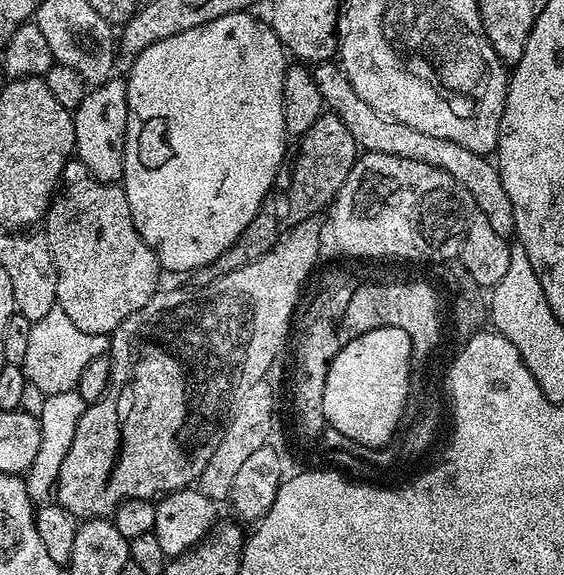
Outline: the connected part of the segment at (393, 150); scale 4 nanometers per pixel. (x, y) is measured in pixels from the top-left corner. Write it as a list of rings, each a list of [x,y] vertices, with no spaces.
[[[340,63],[315,64],[311,71],[326,109],[346,124],[361,152],[395,154],[399,158],[411,158],[415,162],[423,162],[451,174],[451,178],[455,178],[459,186],[463,186],[473,195],[476,211],[489,219],[495,234],[506,238],[514,235],[515,210],[511,206],[511,198],[507,198],[507,190],[503,190],[501,172],[489,156],[480,156],[475,154],[475,150],[467,150],[467,146],[459,146],[459,142],[447,142],[447,138],[423,134],[423,130],[415,130],[411,126],[403,126],[403,122],[389,116],[381,116],[371,106],[367,106],[367,102],[363,102],[359,94],[355,94],[351,82],[341,70]]]

